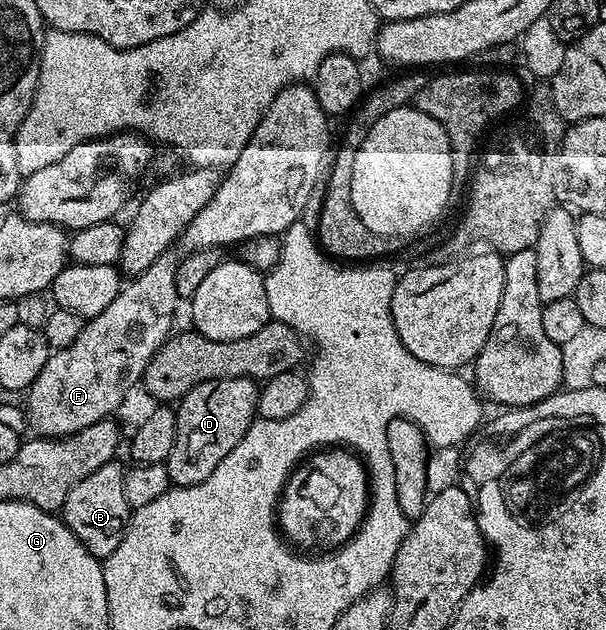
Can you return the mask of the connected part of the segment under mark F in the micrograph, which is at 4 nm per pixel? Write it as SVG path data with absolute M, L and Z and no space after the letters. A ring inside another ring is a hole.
M308 83L289 84L271 101L264 118L258 122L251 138L246 142L245 149L222 175L221 184L211 201L203 206L203 210L178 236L178 249L169 248L143 274L128 281L115 301L111 302L102 314L90 317L82 325L79 338L75 339L71 346L56 349L50 355L47 366L39 370L39 378L35 378L35 382L27 389L29 424L37 431L34 433L38 437L71 436L116 413L125 392L144 377L147 362L172 333L173 309L175 302L180 298L177 293L177 272L183 259L182 253L192 255L195 252L209 252L219 246L235 246L259 236L279 236L300 221L306 199L315 181L322 179L323 169L330 155L329 124L330 117L325 115L323 106L319 106L319 98ZM179 249L182 251L180 254L177 252Z

